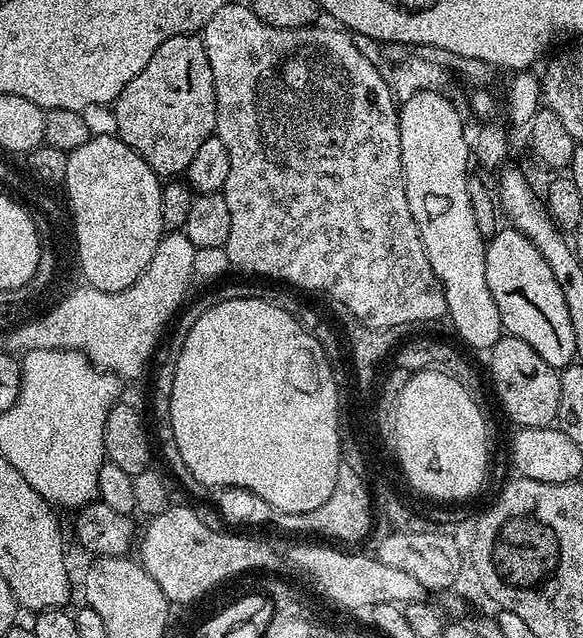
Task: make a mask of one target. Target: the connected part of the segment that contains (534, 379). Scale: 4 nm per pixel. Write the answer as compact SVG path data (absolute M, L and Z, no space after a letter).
M503 336L487 354L493 390L514 427L553 426L557 421L561 383L561 375L555 367L547 364L547 360L543 360L531 344L512 336Z

